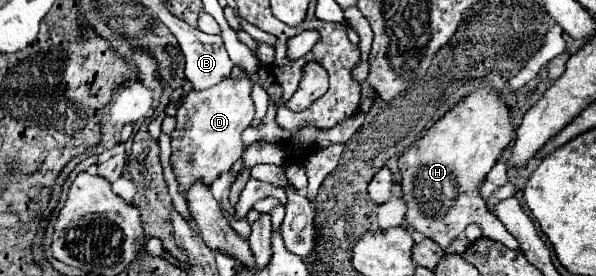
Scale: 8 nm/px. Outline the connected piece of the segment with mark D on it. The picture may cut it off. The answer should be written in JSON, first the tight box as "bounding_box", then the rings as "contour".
{"bounding_box":[172,64,254,194],"contour":[[[238,64],[232,68],[232,74],[220,84],[208,90],[192,90],[176,114],[176,130],[172,132],[172,166],[180,184],[180,194],[196,180],[212,184],[222,172],[228,172],[230,166],[242,156],[242,130],[250,126],[254,118],[252,104],[252,78]]]}

